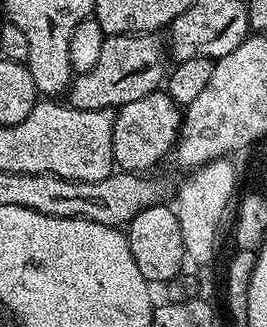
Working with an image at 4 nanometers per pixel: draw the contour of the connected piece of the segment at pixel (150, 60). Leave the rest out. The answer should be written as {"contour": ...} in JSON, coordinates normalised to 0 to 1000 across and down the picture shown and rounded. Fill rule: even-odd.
{"contour":[[[404,104],[393,135],[378,135],[378,174],[333,220],[281,226],[243,291],[247,321],[292,336],[442,339],[446,327],[498,306],[528,306],[528,294],[584,284],[614,260],[618,229],[633,214],[633,165],[618,150],[607,113],[581,104]]]}

